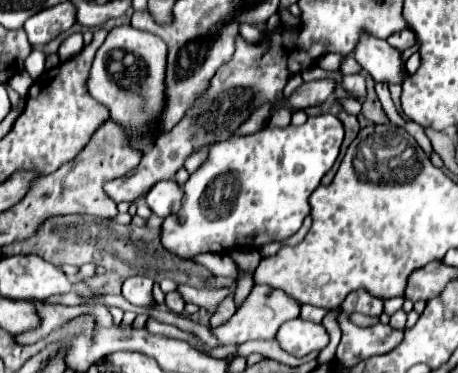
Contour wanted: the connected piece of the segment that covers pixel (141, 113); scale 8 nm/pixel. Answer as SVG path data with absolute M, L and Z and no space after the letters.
M122 24L118 28L112 28L104 44L98 48L90 76L88 76L90 96L96 102L100 102L104 108L108 108L110 112L108 120L114 122L124 132L126 144L140 152L150 150L156 144L158 136L164 134L160 126L160 116L166 106L166 60L168 60L168 46L160 36L144 32L144 30L136 30L130 24Z

